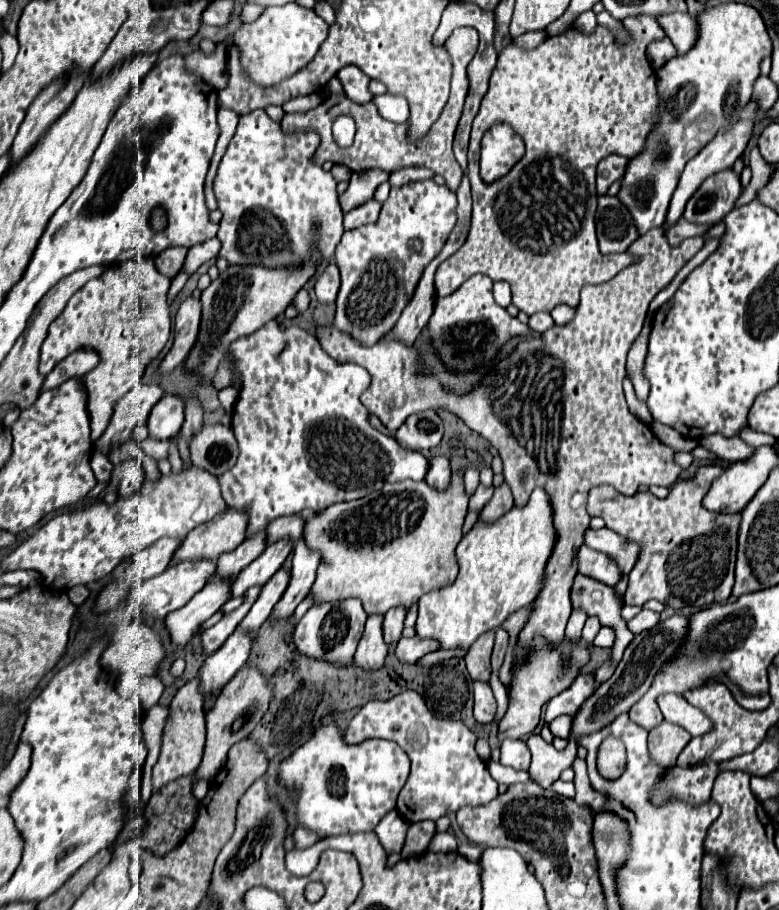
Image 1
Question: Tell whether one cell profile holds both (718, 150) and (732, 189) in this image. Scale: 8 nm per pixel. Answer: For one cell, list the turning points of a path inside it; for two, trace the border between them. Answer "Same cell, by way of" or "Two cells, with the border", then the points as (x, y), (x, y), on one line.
Two cells, with the border (683, 217), (688, 200), (708, 178), (715, 176), (722, 170), (732, 169)

